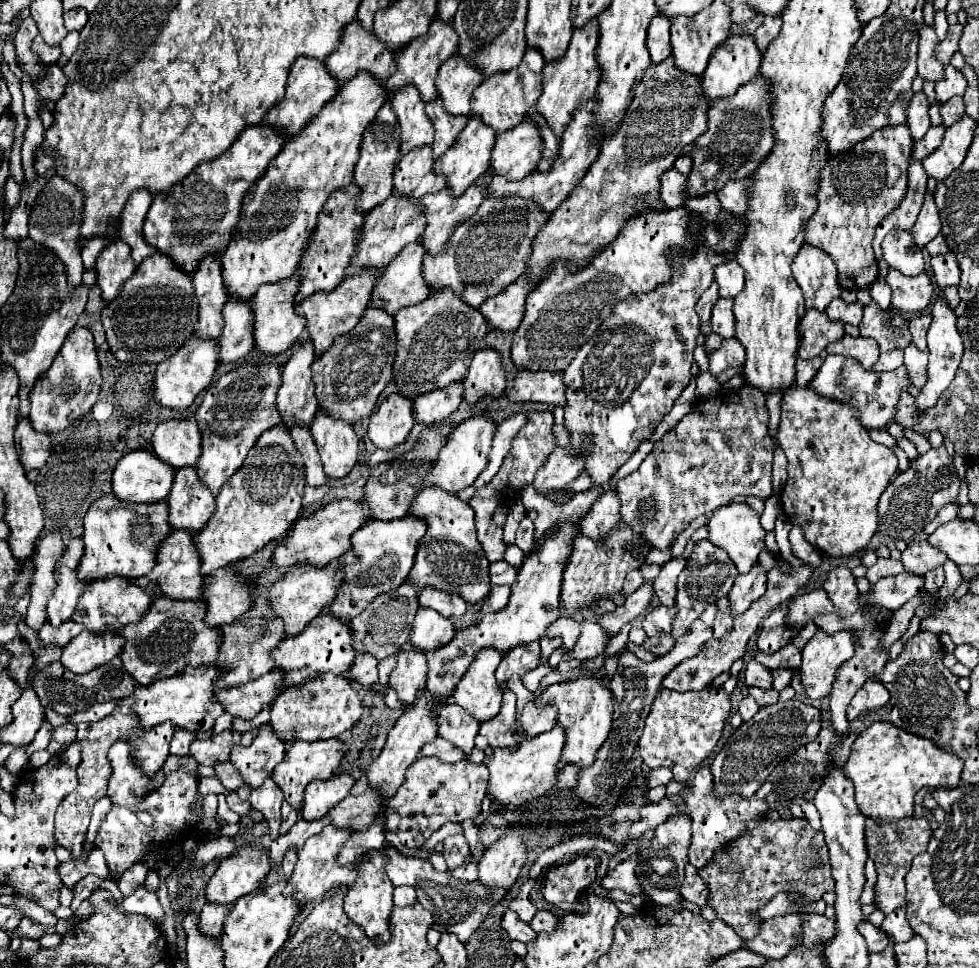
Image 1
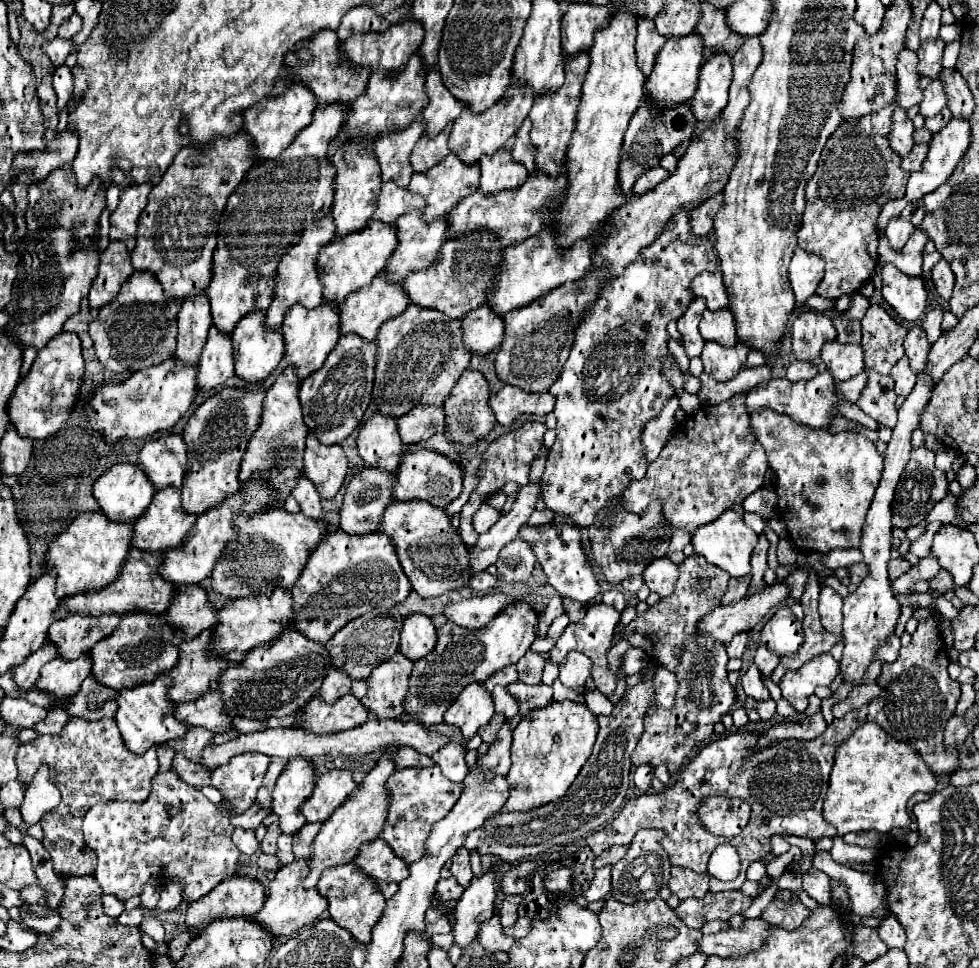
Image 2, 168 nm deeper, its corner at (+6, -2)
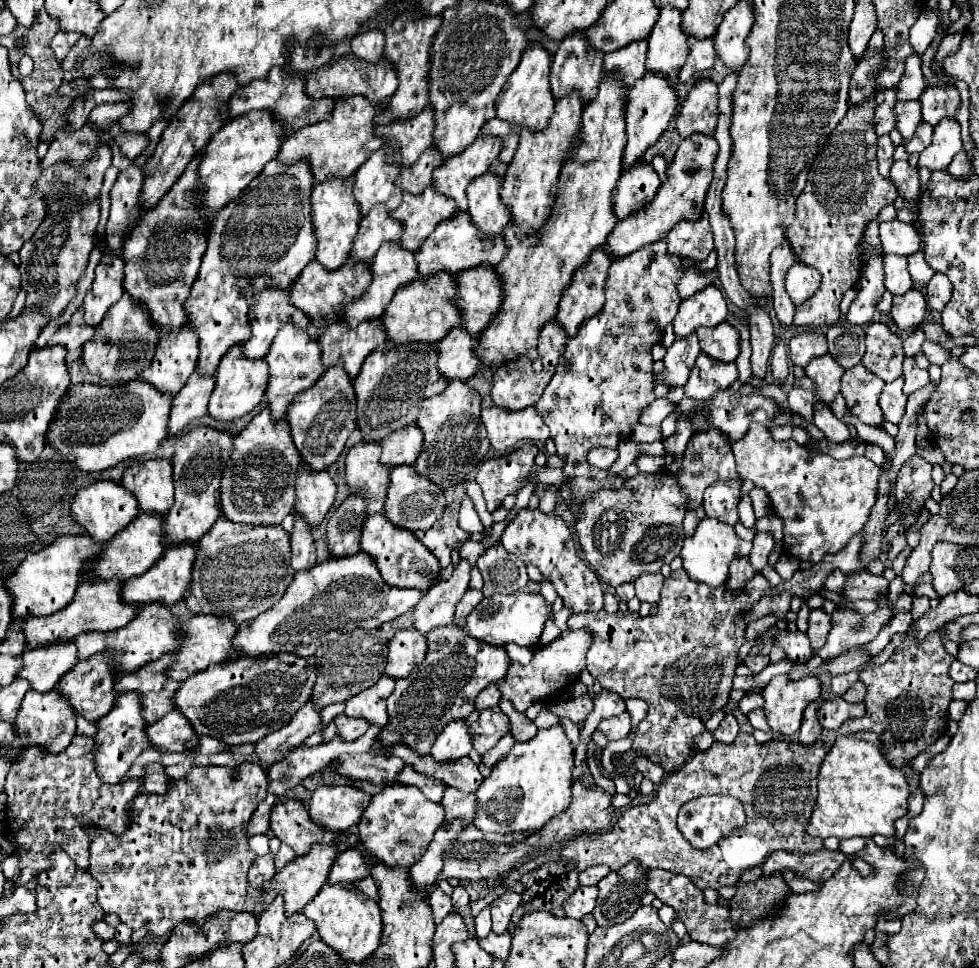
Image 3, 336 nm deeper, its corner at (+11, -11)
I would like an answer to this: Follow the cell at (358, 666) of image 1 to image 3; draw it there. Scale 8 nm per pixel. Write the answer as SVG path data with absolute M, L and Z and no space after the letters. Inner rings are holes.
M309 701L293 715L291 723L287 723L279 731L273 731L271 735L255 743L255 753L259 755L259 765L263 767L265 773L269 773L269 769L275 763L285 761L293 749L297 749L311 733L319 729L319 723L321 723L319 715L321 711L317 711Z

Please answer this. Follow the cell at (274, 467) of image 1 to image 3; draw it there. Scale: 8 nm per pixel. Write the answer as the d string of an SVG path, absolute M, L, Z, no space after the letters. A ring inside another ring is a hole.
M183 543L179 547L167 547L161 559L139 577L131 577L123 583L121 589L121 601L123 603L163 603L167 607L179 603L183 595L187 593L187 587L191 583L191 565L195 561L197 545L195 543Z

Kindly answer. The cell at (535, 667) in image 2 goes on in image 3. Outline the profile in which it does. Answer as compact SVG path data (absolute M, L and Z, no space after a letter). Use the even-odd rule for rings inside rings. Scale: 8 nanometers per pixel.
M565 629L553 643L537 647L531 663L527 665L511 663L507 675L497 683L501 699L511 701L515 711L525 713L529 705L543 703L549 697L561 695L569 685L573 685L579 679L579 673L585 667L585 653L589 647L591 647L591 633L587 629L577 629L577 631Z

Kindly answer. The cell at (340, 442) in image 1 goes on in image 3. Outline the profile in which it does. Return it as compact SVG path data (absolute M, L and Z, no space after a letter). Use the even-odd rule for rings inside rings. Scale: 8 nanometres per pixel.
M303 463L295 483L295 513L301 515L309 529L317 529L333 505L335 493L337 487L327 471L313 471Z

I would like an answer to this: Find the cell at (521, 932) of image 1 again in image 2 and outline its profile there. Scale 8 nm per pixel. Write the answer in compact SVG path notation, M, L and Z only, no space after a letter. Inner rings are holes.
M494 914L488 922L484 922L484 924L480 926L478 938L480 938L482 946L484 946L486 950L490 950L490 952L498 952L498 950L508 952L508 950L514 946L514 942L516 942L516 938L508 938L508 936L504 934L504 928L500 926L498 914Z

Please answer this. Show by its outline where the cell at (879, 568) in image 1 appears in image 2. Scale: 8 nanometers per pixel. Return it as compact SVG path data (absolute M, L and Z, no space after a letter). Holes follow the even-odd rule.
M864 562L850 566L850 580L852 580L852 584L858 586L864 580L864 576L868 576L868 566L864 566Z

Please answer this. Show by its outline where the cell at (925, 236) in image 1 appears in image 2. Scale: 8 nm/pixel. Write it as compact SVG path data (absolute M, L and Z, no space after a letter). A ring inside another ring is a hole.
M916 226L912 236L908 238L906 246L900 252L884 250L884 258L886 258L886 262L892 262L898 270L902 270L904 274L920 276L922 274L922 250L924 250L926 242L928 242L928 236L920 230L920 226Z

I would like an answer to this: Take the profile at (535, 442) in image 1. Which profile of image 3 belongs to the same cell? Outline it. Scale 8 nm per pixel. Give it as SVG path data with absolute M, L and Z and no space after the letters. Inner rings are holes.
M531 443L531 447L519 447L517 451L505 453L481 465L475 481L483 489L487 511L495 511L507 495L517 493L523 477L533 467L537 451L539 449Z

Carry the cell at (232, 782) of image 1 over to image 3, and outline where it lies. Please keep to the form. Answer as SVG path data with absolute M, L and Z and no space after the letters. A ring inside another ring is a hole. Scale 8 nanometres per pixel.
M149 763L145 767L145 775L143 775L143 787L139 789L139 793L165 793L167 791L167 775L163 773L163 767L159 763Z

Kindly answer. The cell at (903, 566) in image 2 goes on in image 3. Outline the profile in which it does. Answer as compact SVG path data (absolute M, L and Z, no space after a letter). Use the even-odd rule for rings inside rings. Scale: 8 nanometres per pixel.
M869 571L859 573L847 573L847 587L843 589L843 601L857 601L857 599L875 599L879 591L885 591L889 587L889 581L881 575L873 575Z

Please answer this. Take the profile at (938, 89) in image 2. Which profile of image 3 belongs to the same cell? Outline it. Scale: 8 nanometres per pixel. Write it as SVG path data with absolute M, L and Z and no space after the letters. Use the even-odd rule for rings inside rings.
M903 101L895 105L895 119L897 131L907 141L915 135L917 125L921 123L921 103L919 101Z

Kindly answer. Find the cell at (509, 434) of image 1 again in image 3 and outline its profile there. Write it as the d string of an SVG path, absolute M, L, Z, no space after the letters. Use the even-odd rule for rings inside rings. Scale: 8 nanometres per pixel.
M455 501L445 509L443 517L437 519L431 529L415 531L415 537L439 559L441 569L445 569L451 563L451 551L471 537L457 525L457 515L459 503Z

